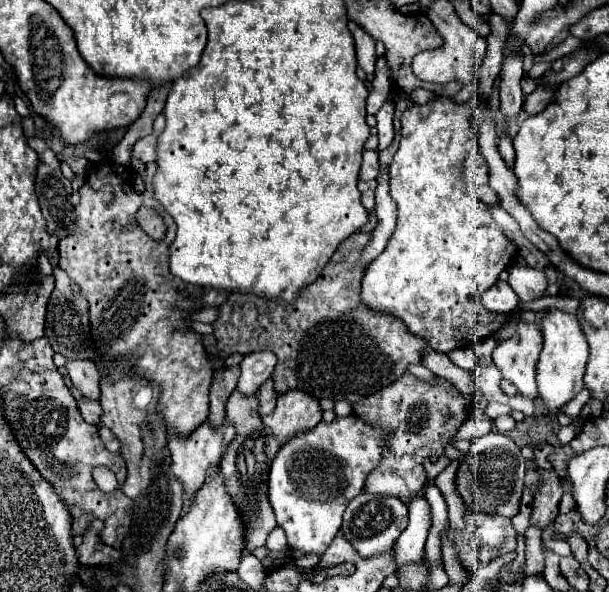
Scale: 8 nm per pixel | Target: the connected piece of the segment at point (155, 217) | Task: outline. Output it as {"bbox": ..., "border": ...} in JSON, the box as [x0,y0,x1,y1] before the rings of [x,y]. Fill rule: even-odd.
{"bbox":[137,207,167,241],"border":[[[141,207],[137,211],[137,225],[145,233],[149,233],[151,239],[159,239],[159,241],[165,237],[165,231],[167,231],[161,215],[155,209],[147,209],[147,207]]]}

